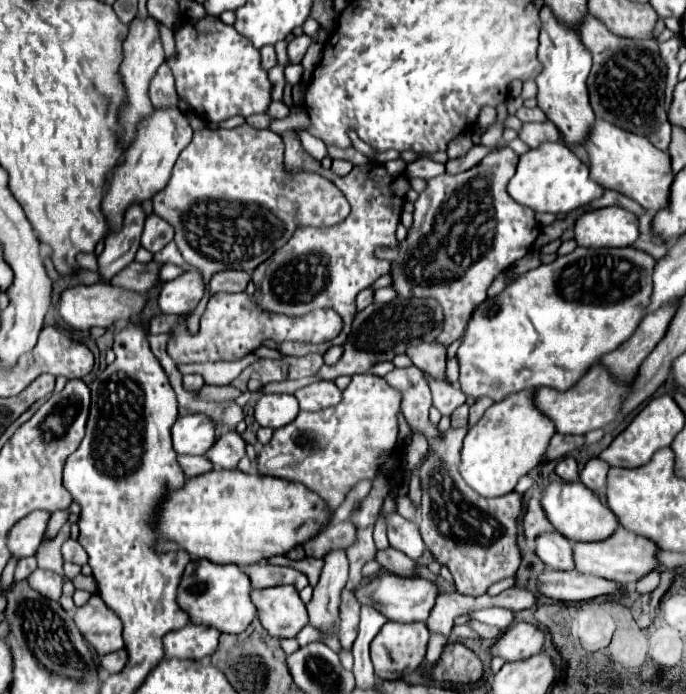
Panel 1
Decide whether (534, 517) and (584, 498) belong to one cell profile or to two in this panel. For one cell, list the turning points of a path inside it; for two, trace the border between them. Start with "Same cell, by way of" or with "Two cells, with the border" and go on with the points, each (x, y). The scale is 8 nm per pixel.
Two cells, with the border (539, 495), (542, 507), (555, 530)

